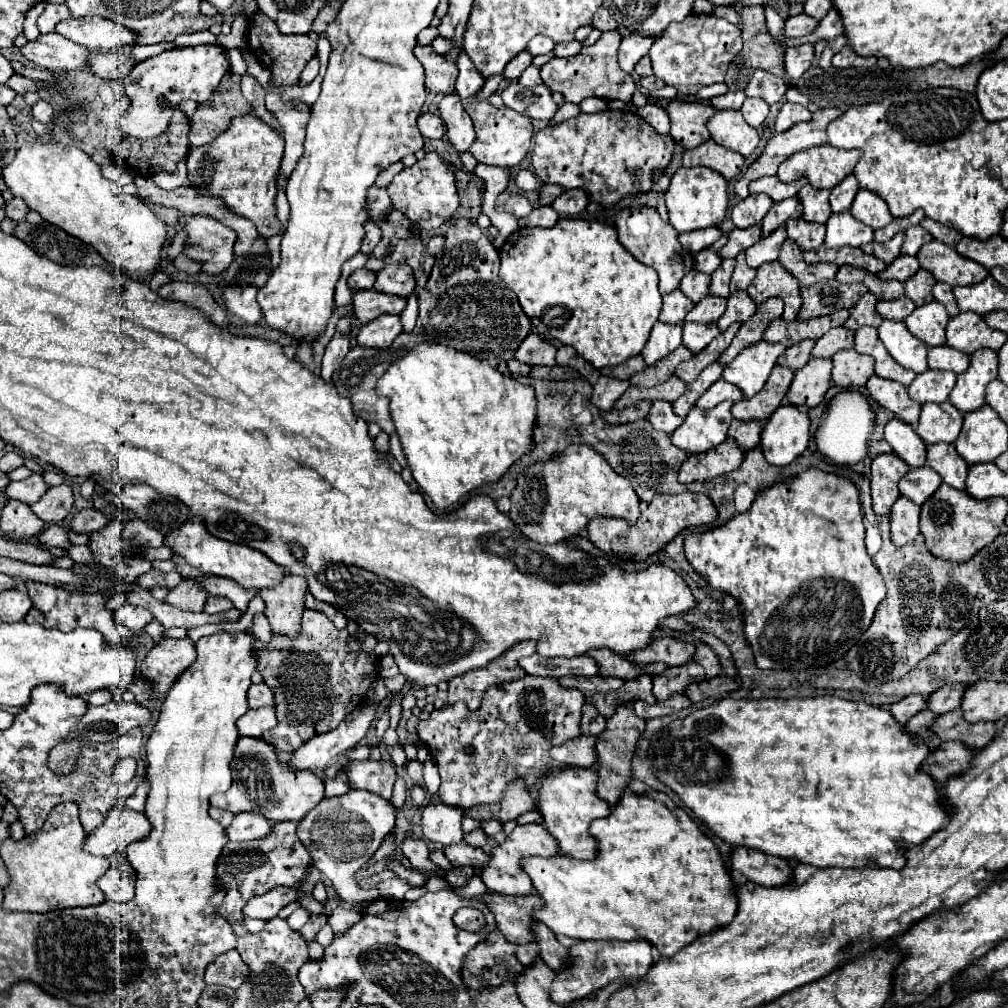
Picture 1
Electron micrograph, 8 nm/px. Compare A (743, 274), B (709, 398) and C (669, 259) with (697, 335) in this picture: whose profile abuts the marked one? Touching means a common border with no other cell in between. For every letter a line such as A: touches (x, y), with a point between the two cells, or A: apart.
A: apart
B: apart
C: apart

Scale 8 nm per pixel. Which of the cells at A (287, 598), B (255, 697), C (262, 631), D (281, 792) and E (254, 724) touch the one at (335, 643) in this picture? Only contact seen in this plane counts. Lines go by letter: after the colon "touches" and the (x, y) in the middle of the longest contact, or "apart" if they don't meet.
A: touches (296, 633)
B: touches (272, 692)
C: touches (265, 642)
D: touches (270, 743)
E: touches (275, 725)

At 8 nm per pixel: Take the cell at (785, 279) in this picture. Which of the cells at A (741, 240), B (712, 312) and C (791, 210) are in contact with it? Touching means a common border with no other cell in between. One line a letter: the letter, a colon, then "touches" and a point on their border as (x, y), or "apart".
A: apart
B: apart
C: apart

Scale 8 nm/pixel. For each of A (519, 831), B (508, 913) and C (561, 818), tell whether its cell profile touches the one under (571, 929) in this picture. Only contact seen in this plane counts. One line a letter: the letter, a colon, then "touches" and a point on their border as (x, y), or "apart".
A: touches (525, 872)
B: touches (539, 907)
C: touches (592, 839)

